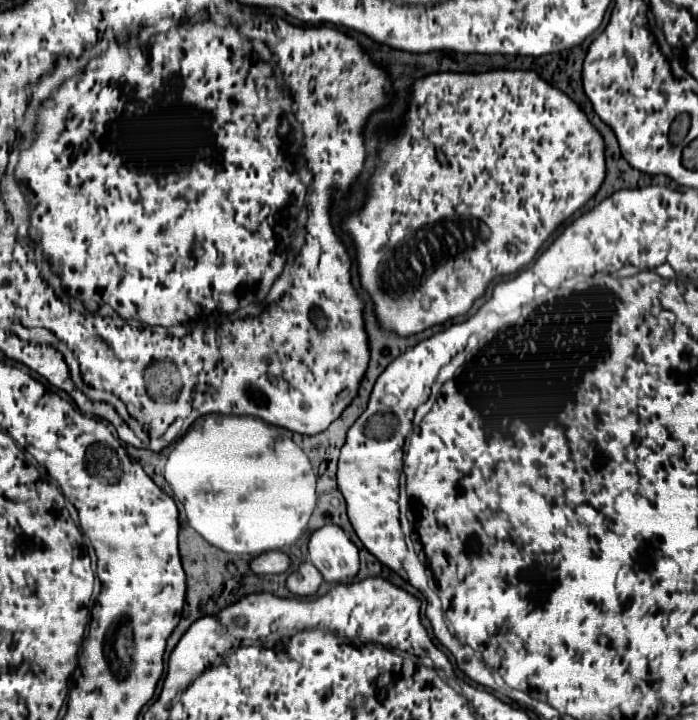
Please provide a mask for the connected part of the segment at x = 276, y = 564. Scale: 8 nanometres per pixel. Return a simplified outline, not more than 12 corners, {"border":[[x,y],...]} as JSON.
{"border":[[266,551],[250,561],[256,575],[284,573],[290,561],[282,551]]}

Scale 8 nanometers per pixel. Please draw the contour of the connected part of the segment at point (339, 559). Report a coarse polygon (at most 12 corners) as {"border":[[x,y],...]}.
{"border":[[338,525],[308,541],[308,559],[330,583],[358,573],[358,549]]}

